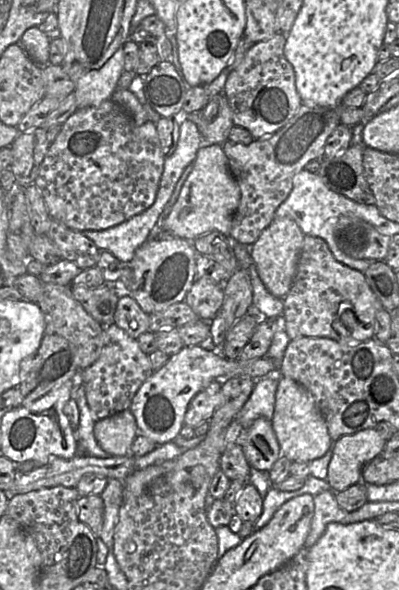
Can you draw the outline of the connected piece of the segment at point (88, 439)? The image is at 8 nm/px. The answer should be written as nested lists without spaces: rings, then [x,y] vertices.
[[[82,384],[72,387],[70,398],[74,398],[79,409],[79,425],[77,427],[77,442],[79,441],[79,452],[85,451],[90,456],[101,458],[111,455],[103,450],[94,436],[93,414],[87,404],[85,389]]]

